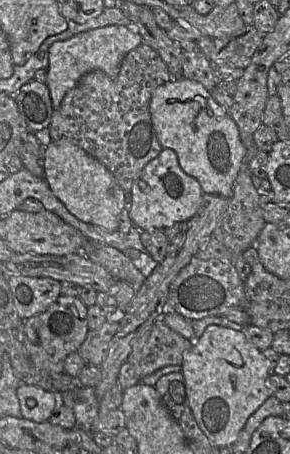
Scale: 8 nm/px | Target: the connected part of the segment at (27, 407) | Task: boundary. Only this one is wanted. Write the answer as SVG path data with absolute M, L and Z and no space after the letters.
M21 383L16 389L22 418L34 422L48 422L55 407L54 392L46 391L41 387Z

